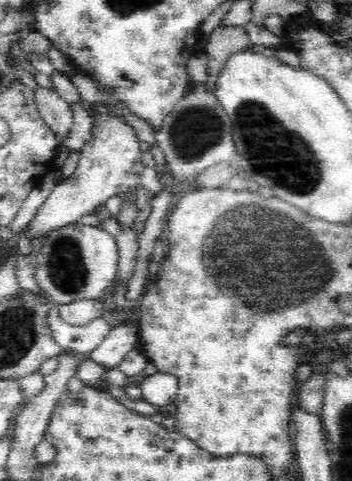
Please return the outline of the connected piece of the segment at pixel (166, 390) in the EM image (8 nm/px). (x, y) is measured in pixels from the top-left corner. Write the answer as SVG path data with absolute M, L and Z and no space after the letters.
M157 372L147 376L140 385L142 397L154 405L159 405L161 409L169 403L173 403L177 393L177 378L173 374Z

